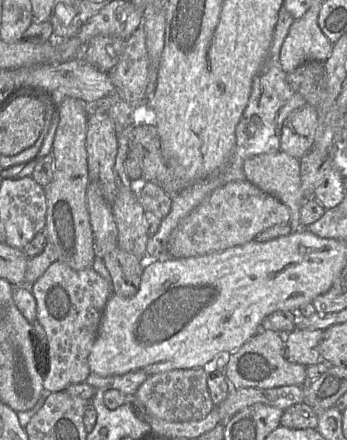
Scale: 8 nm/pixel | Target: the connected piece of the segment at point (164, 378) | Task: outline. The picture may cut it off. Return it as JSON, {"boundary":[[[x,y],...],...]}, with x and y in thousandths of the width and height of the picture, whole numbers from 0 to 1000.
{"boundary":[[[591,836],[504,839],[429,855],[389,898],[427,943],[484,959],[579,955],[620,925]]]}

